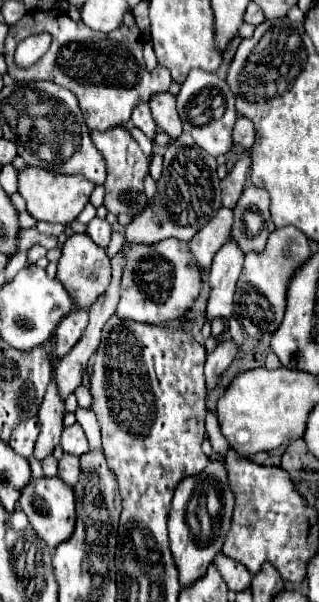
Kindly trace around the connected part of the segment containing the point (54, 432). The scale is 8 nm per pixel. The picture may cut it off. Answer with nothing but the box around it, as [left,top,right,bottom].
[33,380,65,460]

